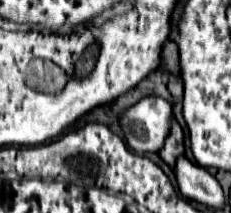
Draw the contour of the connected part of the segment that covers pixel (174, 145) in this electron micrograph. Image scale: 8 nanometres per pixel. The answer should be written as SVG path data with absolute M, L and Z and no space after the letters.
M173 122L171 134L169 134L169 138L165 140L165 146L163 146L163 150L159 152L159 156L167 162L169 168L175 168L177 158L183 156L183 154L185 154L185 136L183 136L181 126L177 126L177 122Z

